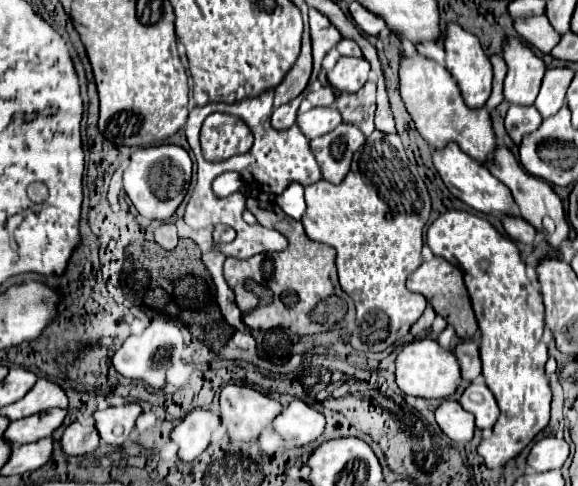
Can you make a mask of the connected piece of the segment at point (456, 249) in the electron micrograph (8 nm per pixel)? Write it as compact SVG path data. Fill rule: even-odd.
M454 209L442 213L428 227L426 243L434 255L462 271L466 289L470 291L482 333L482 375L500 407L494 433L478 445L478 453L490 469L500 469L508 459L518 455L548 425L550 419L552 393L548 377L544 375L548 349L546 343L540 341L544 331L542 297L530 285L526 265L520 259L516 243L474 213Z

